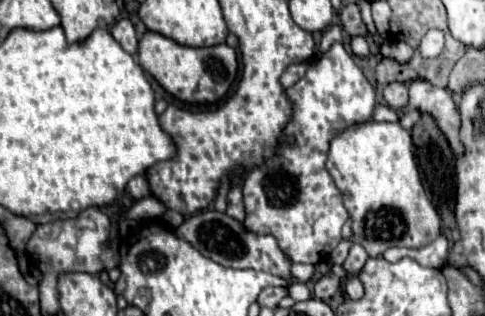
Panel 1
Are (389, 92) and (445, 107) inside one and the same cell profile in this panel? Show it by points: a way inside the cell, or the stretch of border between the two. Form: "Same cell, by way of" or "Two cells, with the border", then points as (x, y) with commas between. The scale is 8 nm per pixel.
Two cells, with the border (401, 113), (401, 110), (408, 104), (409, 101), (408, 86)

